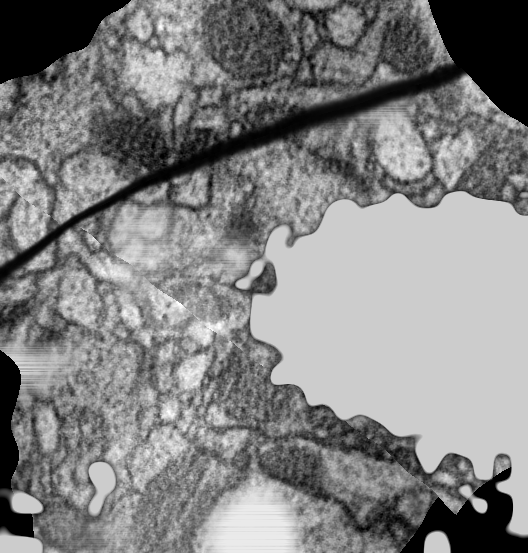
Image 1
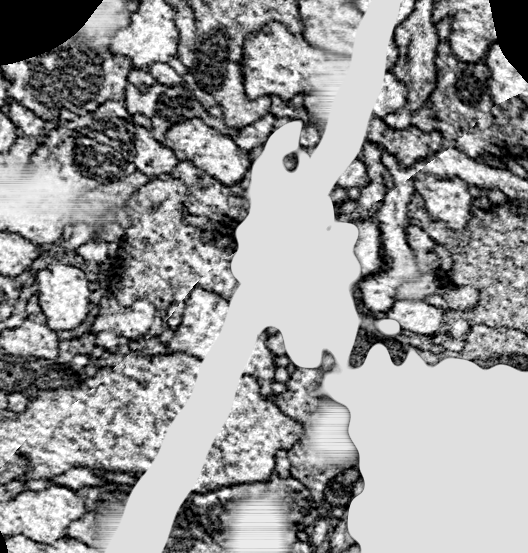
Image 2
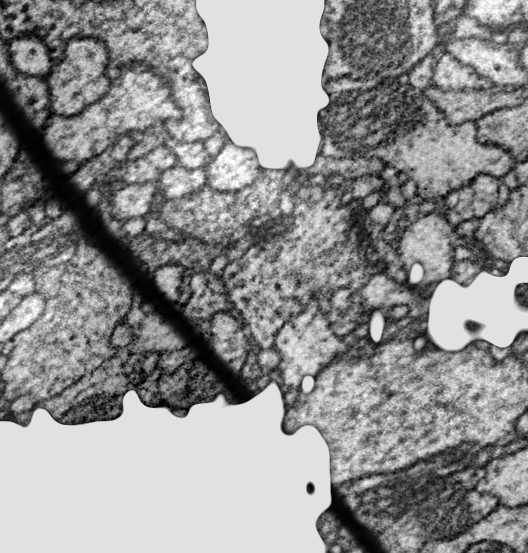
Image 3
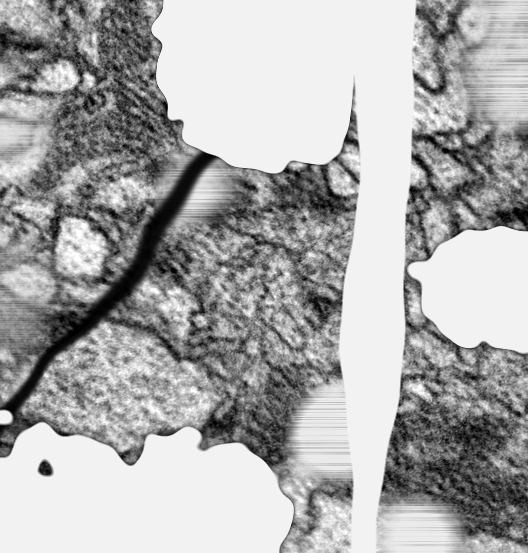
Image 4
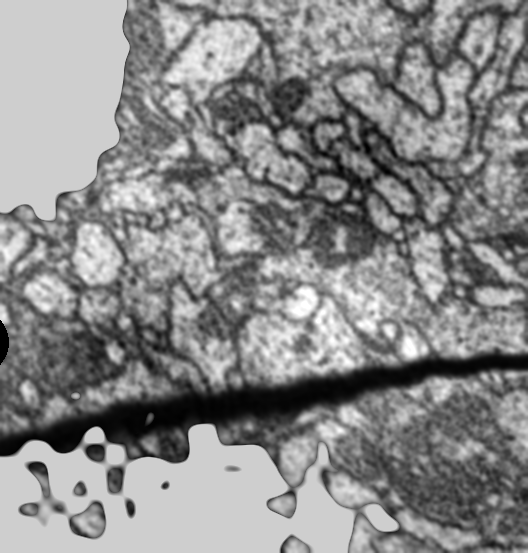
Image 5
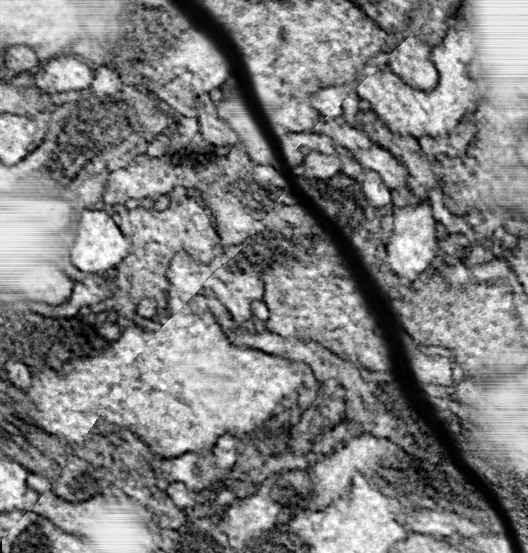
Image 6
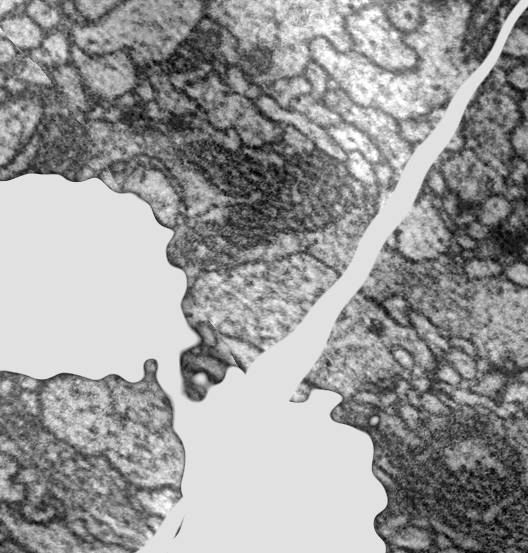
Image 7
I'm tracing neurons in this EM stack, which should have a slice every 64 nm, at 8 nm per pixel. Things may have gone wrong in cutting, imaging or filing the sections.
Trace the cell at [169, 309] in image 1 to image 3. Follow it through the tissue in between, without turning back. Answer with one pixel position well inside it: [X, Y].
[165, 279]

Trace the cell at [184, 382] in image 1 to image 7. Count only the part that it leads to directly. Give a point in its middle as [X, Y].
[465, 364]

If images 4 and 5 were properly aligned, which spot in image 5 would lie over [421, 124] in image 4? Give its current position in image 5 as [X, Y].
[416, 149]

